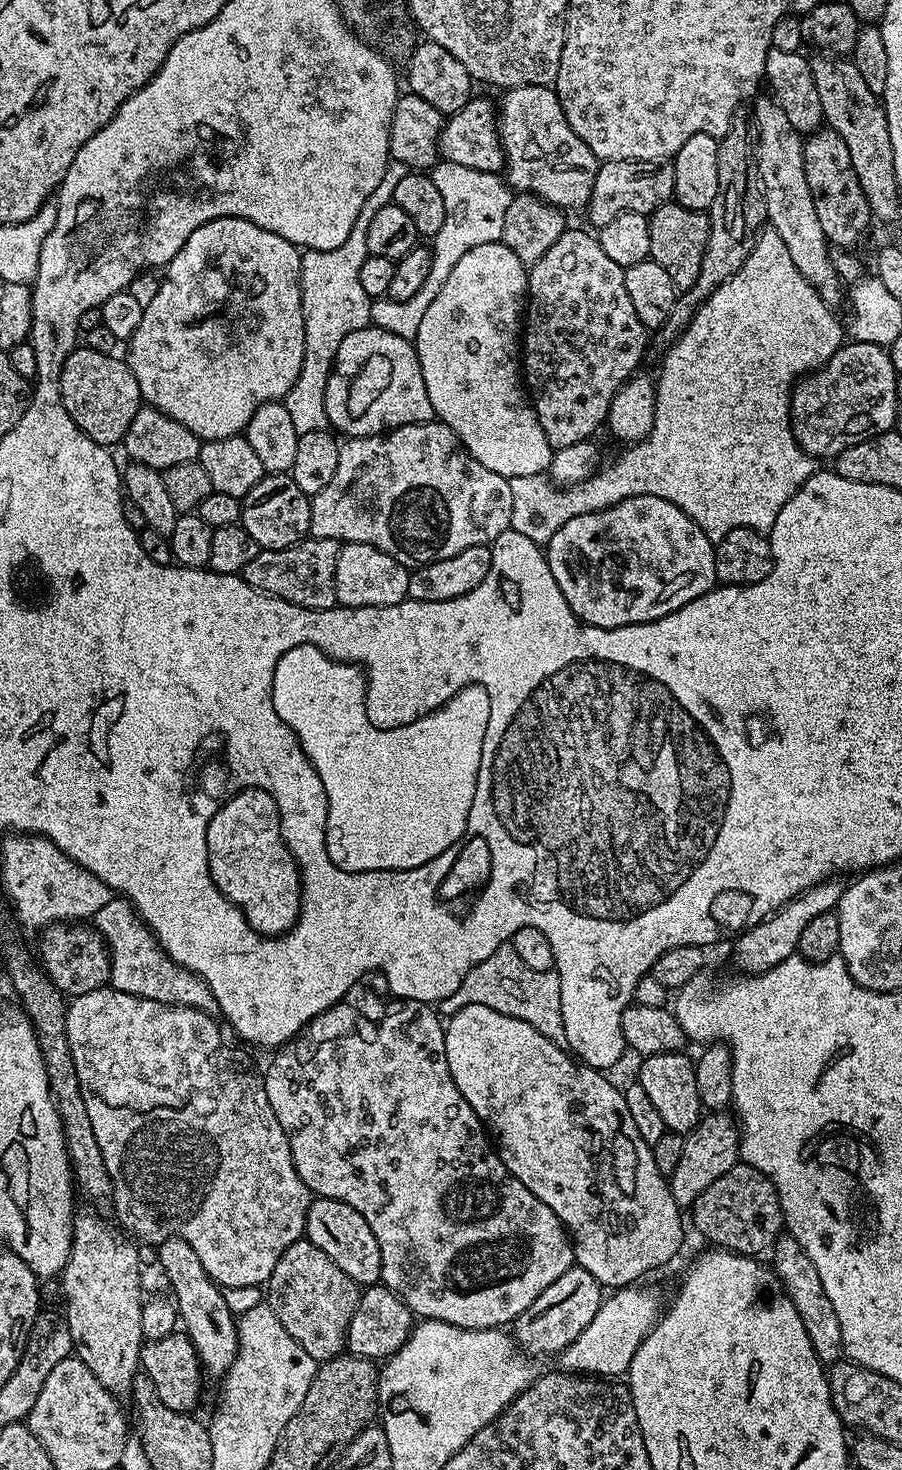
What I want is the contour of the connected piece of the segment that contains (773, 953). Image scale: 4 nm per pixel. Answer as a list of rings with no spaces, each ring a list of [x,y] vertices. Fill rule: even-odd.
[[[829,878],[802,890],[790,902],[786,902],[776,912],[770,913],[762,922],[750,926],[745,932],[735,937],[732,948],[732,960],[736,963],[737,973],[759,974],[778,966],[778,962],[786,962],[786,958],[797,955],[802,938],[802,929],[818,914],[826,914],[835,909],[842,898],[846,884],[840,878]]]

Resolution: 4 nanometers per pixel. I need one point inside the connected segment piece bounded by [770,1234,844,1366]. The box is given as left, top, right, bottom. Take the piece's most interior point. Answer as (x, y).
(799, 1277)

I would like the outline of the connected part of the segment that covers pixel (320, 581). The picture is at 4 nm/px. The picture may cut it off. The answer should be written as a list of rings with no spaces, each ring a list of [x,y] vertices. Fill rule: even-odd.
[[[305,538],[282,550],[265,548],[251,562],[246,562],[242,575],[251,588],[262,594],[290,602],[299,608],[324,612],[337,607],[334,566],[338,566],[341,547],[339,540]]]

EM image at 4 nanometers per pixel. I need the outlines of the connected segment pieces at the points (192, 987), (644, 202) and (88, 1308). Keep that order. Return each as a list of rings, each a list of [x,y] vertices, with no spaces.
[[[127,898],[105,899],[102,910],[96,912],[94,924],[108,945],[108,954],[112,957],[108,975],[111,987],[138,998],[150,998],[154,1002],[181,1004],[209,1014],[219,1013],[220,1007],[210,986],[206,986],[203,978],[186,970],[164,953],[164,947],[148,929],[148,925],[136,915]]]
[[[606,160],[601,163],[594,178],[594,190],[586,215],[593,229],[600,229],[618,218],[618,214],[642,214],[651,216],[658,206],[669,203],[674,197],[674,166],[671,162],[638,162],[637,160]]]
[[[84,1212],[81,1216],[79,1213],[73,1219],[72,1245],[62,1281],[64,1280],[64,1296],[68,1299],[66,1319],[73,1339],[72,1351],[76,1359],[81,1360],[90,1370],[90,1374],[102,1382],[105,1390],[120,1398],[123,1397],[123,1392],[125,1395],[132,1391],[132,1384],[141,1371],[140,1352],[146,1341],[141,1327],[144,1300],[140,1296],[140,1252],[127,1235],[113,1228],[92,1212]]]

